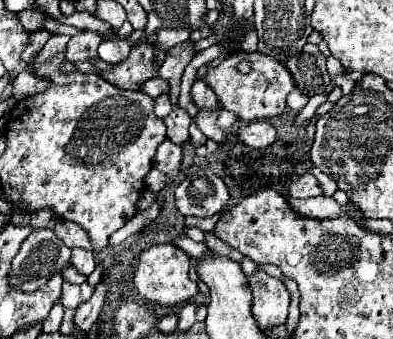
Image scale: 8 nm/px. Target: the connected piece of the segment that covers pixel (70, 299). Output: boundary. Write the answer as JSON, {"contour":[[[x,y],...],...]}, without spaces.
{"contour":[[[63,282],[63,294],[61,294],[61,304],[65,308],[77,308],[81,302],[87,302],[91,298],[91,294],[95,292],[93,286],[89,286],[87,282],[83,284],[71,284],[71,282]]]}

